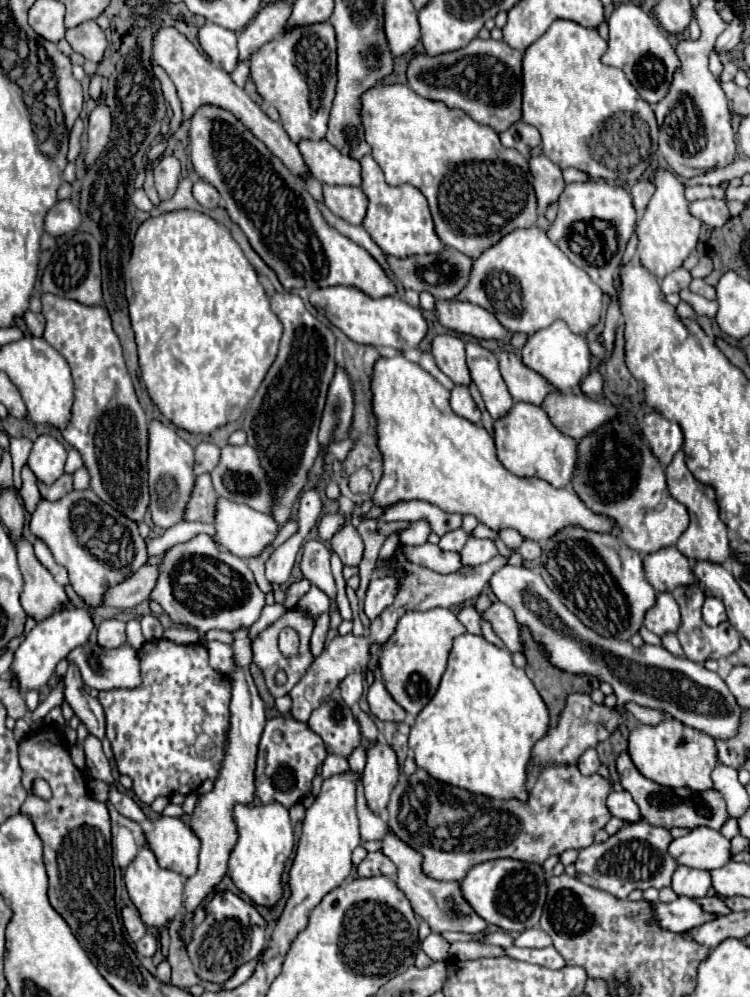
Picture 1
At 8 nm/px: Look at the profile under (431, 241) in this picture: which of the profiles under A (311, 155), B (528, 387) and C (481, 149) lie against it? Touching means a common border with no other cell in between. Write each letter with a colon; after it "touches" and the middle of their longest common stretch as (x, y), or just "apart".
A: touches (360, 173)
B: apart
C: touches (413, 187)

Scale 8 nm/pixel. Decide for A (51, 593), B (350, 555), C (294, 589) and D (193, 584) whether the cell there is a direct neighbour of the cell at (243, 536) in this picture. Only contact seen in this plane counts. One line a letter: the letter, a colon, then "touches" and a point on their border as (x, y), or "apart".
A: apart
B: apart
C: apart
D: touches (227, 550)

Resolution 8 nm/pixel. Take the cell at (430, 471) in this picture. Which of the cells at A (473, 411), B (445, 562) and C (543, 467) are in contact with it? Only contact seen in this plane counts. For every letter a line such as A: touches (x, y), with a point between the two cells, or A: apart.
A: touches (457, 413)
B: apart
C: touches (520, 475)

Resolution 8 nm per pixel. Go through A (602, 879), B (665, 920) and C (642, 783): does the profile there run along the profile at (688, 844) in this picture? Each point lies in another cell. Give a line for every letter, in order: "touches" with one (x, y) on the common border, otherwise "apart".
A: touches (669, 852)
B: apart
C: touches (707, 827)

